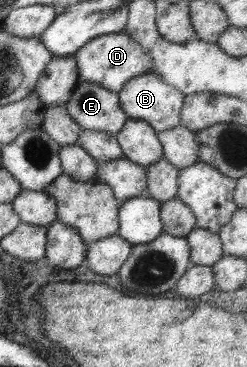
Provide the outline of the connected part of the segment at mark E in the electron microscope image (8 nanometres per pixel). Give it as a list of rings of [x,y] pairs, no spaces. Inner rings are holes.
[[[79,82],[63,105],[81,130],[116,134],[129,119],[120,108],[118,93],[91,82]]]

